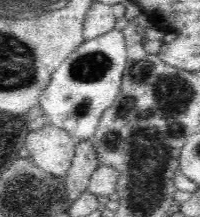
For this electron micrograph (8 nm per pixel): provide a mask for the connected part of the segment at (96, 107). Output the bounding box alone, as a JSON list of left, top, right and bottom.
[39,30,127,142]

